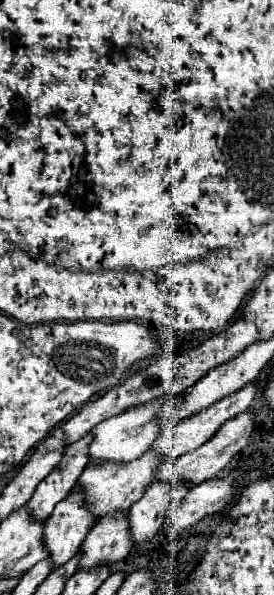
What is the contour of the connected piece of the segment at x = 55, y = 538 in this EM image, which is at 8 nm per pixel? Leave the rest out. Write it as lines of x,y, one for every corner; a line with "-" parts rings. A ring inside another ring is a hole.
74,489
62,503
58,503
58,507
54,507
50,519
46,519
46,529
44,529
46,547
50,551
54,567
64,565
78,553
78,543
86,539
86,531
90,531
90,527
94,527
96,521
98,519
90,519
90,511
86,511
86,503
82,503
82,493
78,491
78,495
74,495

